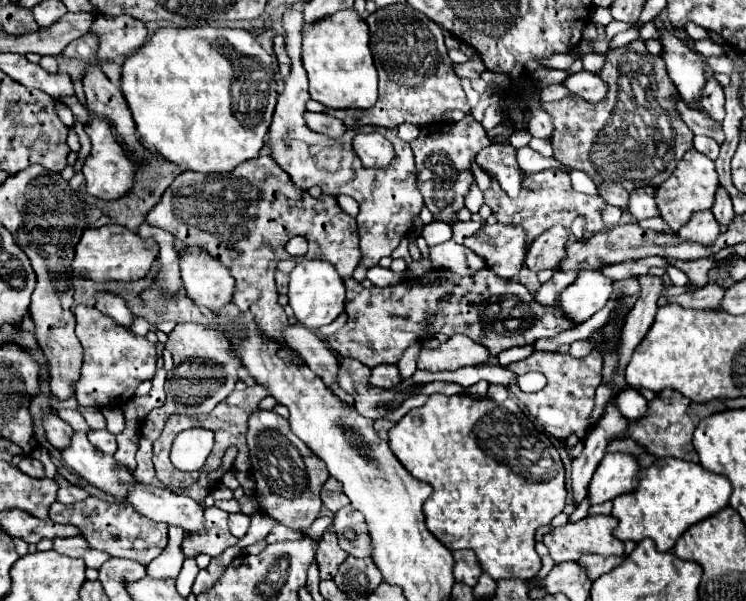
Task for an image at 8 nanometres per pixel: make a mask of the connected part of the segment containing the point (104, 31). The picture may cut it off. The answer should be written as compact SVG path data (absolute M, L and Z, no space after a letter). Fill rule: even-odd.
M97 15L91 33L99 37L97 61L121 61L139 51L147 39L147 29L139 19L129 15L105 17Z

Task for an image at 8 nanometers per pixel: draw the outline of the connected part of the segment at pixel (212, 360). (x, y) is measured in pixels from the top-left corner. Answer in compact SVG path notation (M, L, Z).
M177 323L175 329L169 333L169 341L165 347L171 351L173 361L179 365L175 365L167 373L165 403L161 407L155 407L143 421L141 441L139 441L139 451L137 451L137 469L135 469L135 477L139 483L149 483L157 487L162 487L162 484L155 477L155 469L151 463L151 445L159 437L165 421L173 413L183 413L183 415L211 413L213 407L235 389L235 383L239 381L237 369L241 367L239 357L235 357L233 353L231 339L213 327L205 327L197 323Z

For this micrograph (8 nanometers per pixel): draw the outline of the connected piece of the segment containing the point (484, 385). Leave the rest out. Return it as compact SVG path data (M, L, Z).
M479 381L479 383L471 385L471 387L467 387L465 393L475 397L475 399L483 399L483 397L487 397L487 389L489 389L489 383L487 381Z

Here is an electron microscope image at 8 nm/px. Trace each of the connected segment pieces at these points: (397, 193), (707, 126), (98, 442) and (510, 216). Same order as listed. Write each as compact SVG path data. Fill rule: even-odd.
M295 57L291 65L291 75L285 81L285 89L277 99L277 107L273 113L273 123L267 133L267 147L271 151L271 159L293 177L293 183L299 189L311 189L313 185L321 187L327 195L349 195L359 203L358 224L359 249L361 259L353 273L357 281L365 279L365 273L369 267L377 265L383 257L389 257L401 239L409 235L413 221L419 217L423 207L423 197L415 185L415 163L413 163L413 151L409 143L397 139L397 129L385 129L385 127L365 127L365 131L379 131L385 135L393 147L395 147L395 159L391 165L383 169L367 169L355 155L351 147L351 139L357 135L359 129L349 129L343 137L331 139L323 133L311 131L303 119L305 105L309 101L307 91L307 75L301 65L301 59Z
M681 97L675 99L675 107L677 107L677 111L681 113L681 119L685 121L685 125L687 125L695 135L709 135L709 137L715 139L717 143L723 143L723 141L725 141L721 123L709 119L705 113L699 113L699 111L687 107L687 103L685 103Z
M89 431L87 437L103 453L115 453L115 449L117 449L115 435L109 433L109 431Z
M547 169L547 171L527 175L523 191L515 199L507 197L507 193L503 193L501 187L497 185L497 181L493 179L493 185L485 191L485 203L493 209L493 215L497 217L499 223L523 225L527 229L527 243L531 243L535 237L539 237L543 231L551 229L553 225L569 227L577 215L585 215L587 217L587 231L597 233L605 225L601 211L607 205L607 201L599 193L585 195L585 193L573 191L568 173L561 171L561 169Z

